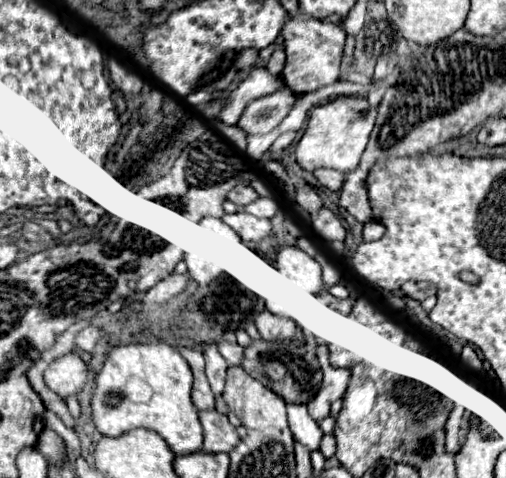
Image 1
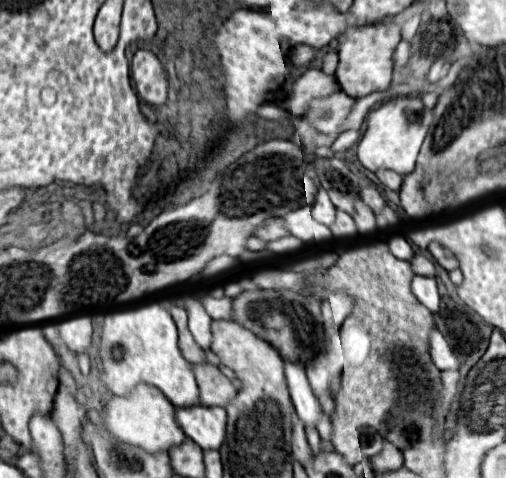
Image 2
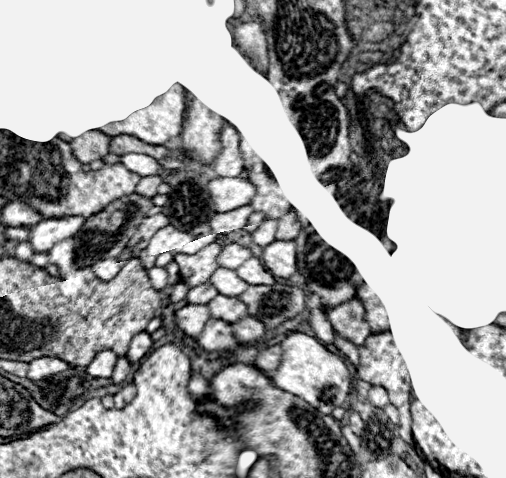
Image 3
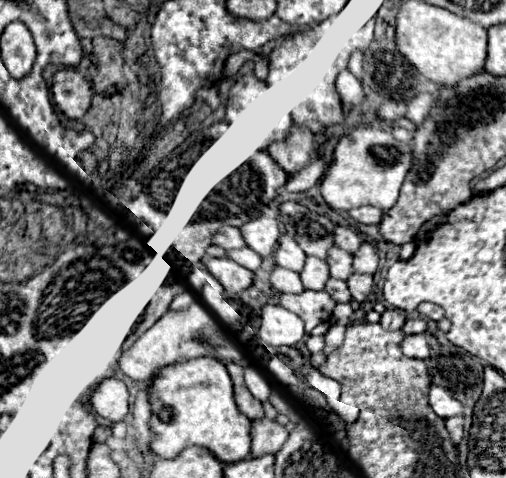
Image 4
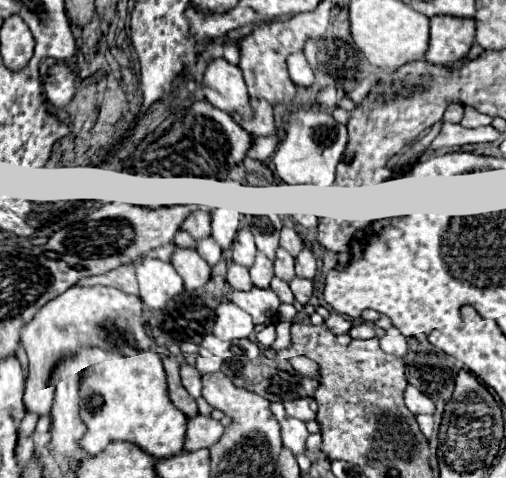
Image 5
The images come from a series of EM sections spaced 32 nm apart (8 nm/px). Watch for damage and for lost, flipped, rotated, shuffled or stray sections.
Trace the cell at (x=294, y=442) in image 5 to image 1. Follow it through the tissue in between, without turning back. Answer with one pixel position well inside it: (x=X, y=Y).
(x=303, y=428)

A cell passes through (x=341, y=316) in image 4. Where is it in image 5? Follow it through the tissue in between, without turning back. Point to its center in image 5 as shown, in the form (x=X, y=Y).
(x=287, y=312)

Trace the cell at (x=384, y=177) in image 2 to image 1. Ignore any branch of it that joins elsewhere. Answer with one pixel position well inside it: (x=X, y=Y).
(x=328, y=177)

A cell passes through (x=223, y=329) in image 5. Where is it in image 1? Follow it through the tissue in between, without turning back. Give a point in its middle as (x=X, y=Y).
(x=296, y=272)

